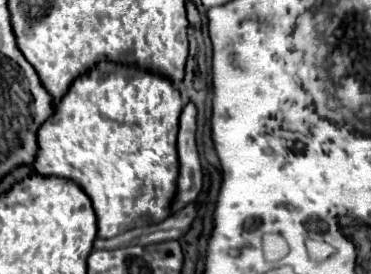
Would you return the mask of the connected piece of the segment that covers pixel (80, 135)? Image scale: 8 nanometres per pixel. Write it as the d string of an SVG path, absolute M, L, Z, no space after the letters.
M100 63L74 81L70 91L56 105L54 115L38 131L38 157L34 169L44 177L74 181L90 197L98 217L98 237L110 239L128 229L156 225L170 217L178 179L178 117L184 101L174 83L134 67Z

